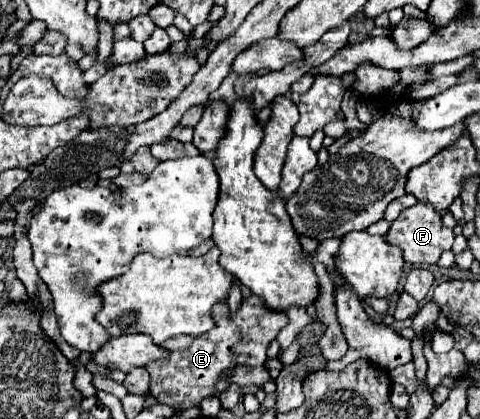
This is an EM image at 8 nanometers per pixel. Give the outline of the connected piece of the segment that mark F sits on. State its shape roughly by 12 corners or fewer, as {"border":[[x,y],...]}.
{"border":[[405,209],[385,239],[407,263],[437,263],[453,245],[431,209]]}

